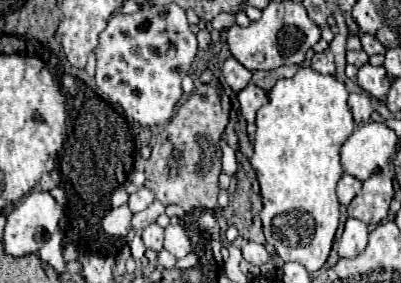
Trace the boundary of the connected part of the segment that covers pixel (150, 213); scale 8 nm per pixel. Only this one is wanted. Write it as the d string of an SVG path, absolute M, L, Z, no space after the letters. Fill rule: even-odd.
M154 200L146 210L134 214L134 218L132 218L132 228L134 228L134 230L144 230L144 228L150 226L152 222L156 222L156 218L158 218L160 214L164 214L164 206L162 206L158 200Z

